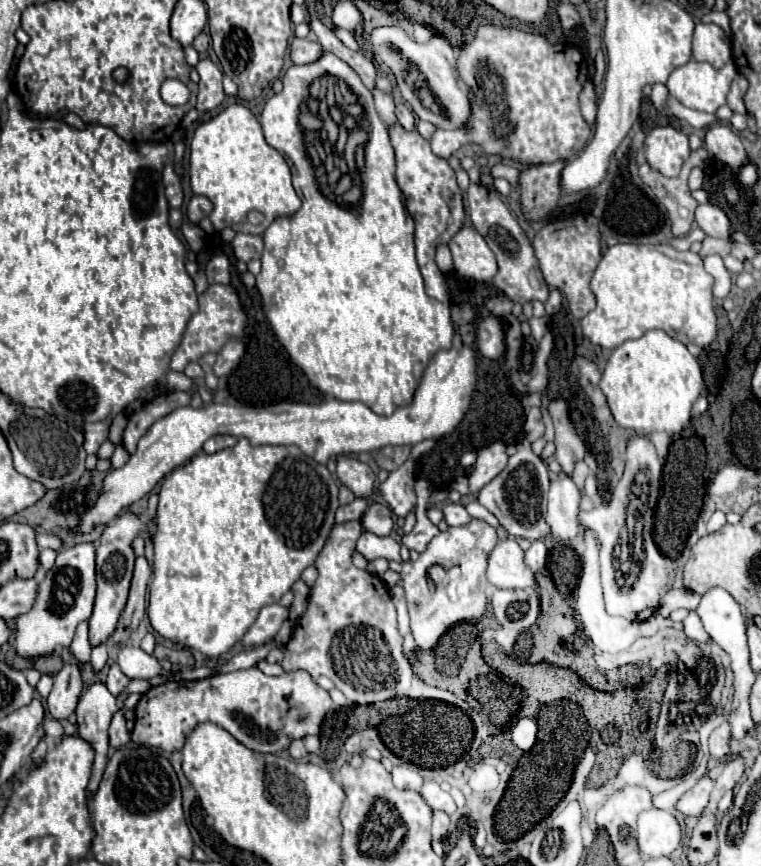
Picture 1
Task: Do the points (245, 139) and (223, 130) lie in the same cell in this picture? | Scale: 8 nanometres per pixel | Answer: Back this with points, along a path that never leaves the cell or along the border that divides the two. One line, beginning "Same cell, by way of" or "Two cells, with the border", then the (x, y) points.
Same cell, by way of (234, 135)

